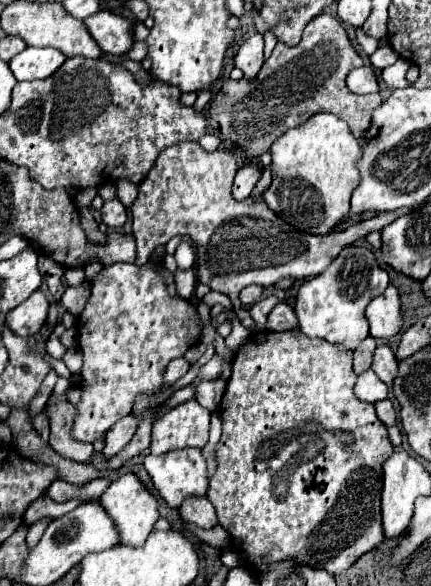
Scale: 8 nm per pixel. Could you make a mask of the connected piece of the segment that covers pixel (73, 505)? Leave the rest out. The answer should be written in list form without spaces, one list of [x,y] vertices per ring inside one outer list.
[[[42,496],[36,500],[36,504],[32,504],[28,510],[26,510],[26,518],[24,522],[26,524],[34,524],[42,518],[60,518],[72,510],[76,510],[78,506],[82,506],[84,500],[70,500],[68,504],[56,504],[54,500],[50,500],[48,496]]]

